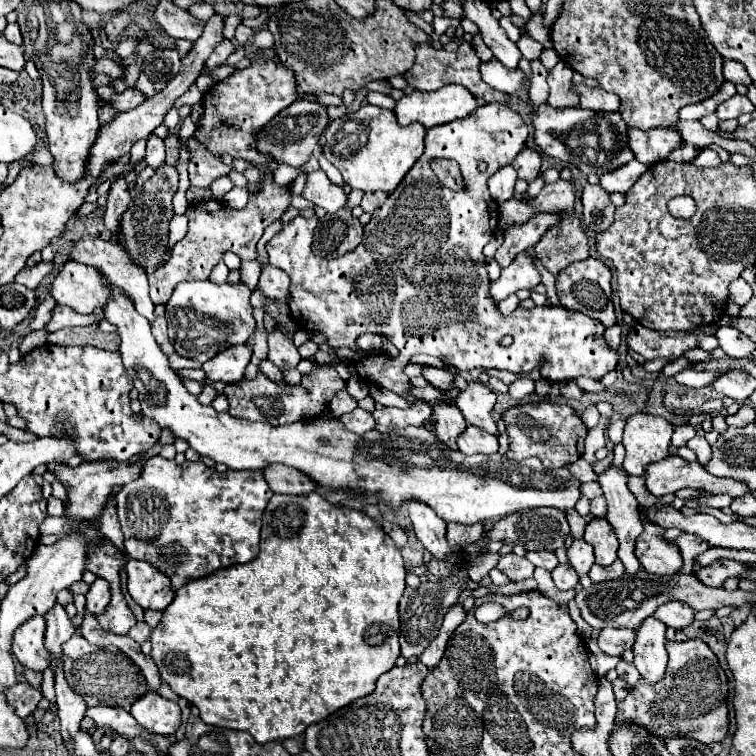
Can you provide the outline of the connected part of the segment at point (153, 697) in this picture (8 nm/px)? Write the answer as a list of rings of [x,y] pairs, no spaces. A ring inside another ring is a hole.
[[[148,691],[140,701],[130,709],[130,715],[136,723],[154,735],[174,735],[180,725],[180,707],[174,701],[164,699],[162,695]]]

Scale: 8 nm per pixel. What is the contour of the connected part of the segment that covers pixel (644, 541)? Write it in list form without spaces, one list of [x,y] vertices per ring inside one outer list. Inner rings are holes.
[[[642,521],[644,531],[636,539],[634,555],[638,557],[640,565],[648,573],[660,573],[660,575],[674,575],[682,567],[682,555],[680,547],[674,541],[668,541],[660,537],[660,525],[654,521]]]

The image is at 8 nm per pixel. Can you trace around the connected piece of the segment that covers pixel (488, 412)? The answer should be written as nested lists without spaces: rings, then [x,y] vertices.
[[[470,381],[468,387],[456,397],[456,407],[462,411],[468,425],[474,425],[490,435],[498,435],[498,427],[492,417],[492,409],[496,403],[496,393],[482,385],[480,381]]]

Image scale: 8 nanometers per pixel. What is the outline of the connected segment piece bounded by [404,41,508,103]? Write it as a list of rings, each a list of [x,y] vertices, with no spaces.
[[[466,41],[460,43],[460,47],[456,51],[444,51],[444,49],[434,49],[432,45],[424,43],[420,45],[420,49],[416,49],[416,63],[412,65],[412,69],[408,73],[404,73],[406,81],[418,89],[418,91],[434,91],[434,89],[440,89],[444,85],[450,85],[450,83],[458,83],[458,85],[464,85],[466,89],[472,91],[472,95],[484,103],[506,103],[508,101],[508,95],[506,93],[500,93],[496,89],[492,89],[490,85],[486,85],[480,77],[480,59],[474,51],[474,47]]]

